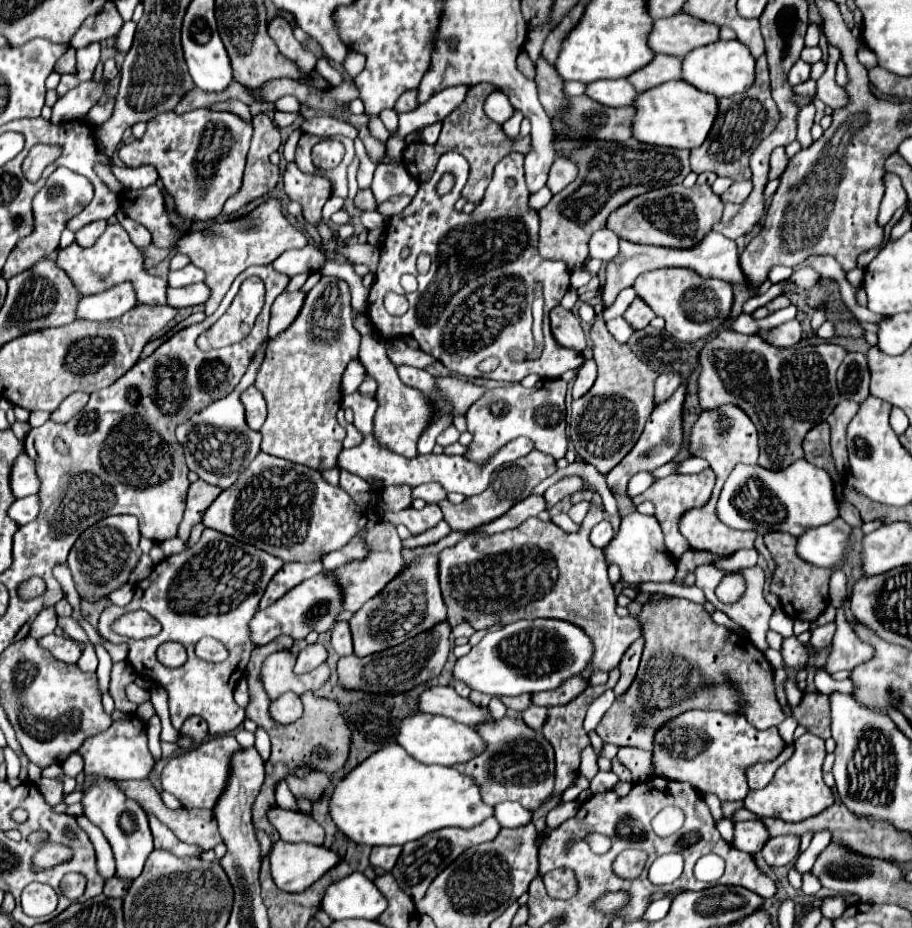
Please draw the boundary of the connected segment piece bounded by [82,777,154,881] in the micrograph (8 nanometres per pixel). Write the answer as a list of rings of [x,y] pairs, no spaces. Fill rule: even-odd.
[[[98,777],[92,785],[88,785],[82,791],[82,809],[84,815],[102,829],[104,837],[112,845],[114,857],[116,857],[116,875],[124,879],[136,879],[144,867],[146,857],[154,849],[152,845],[152,833],[148,827],[148,815],[146,811],[138,805],[138,801],[130,799],[120,787],[118,781]]]

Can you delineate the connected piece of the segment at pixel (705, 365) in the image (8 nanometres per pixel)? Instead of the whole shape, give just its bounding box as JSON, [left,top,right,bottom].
[698,329,846,469]

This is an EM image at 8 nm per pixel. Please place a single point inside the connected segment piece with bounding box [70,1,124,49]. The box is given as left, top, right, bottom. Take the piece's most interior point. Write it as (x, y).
(106, 23)

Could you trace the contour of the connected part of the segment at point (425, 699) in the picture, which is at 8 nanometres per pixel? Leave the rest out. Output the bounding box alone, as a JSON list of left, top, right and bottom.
[418,685,488,727]

